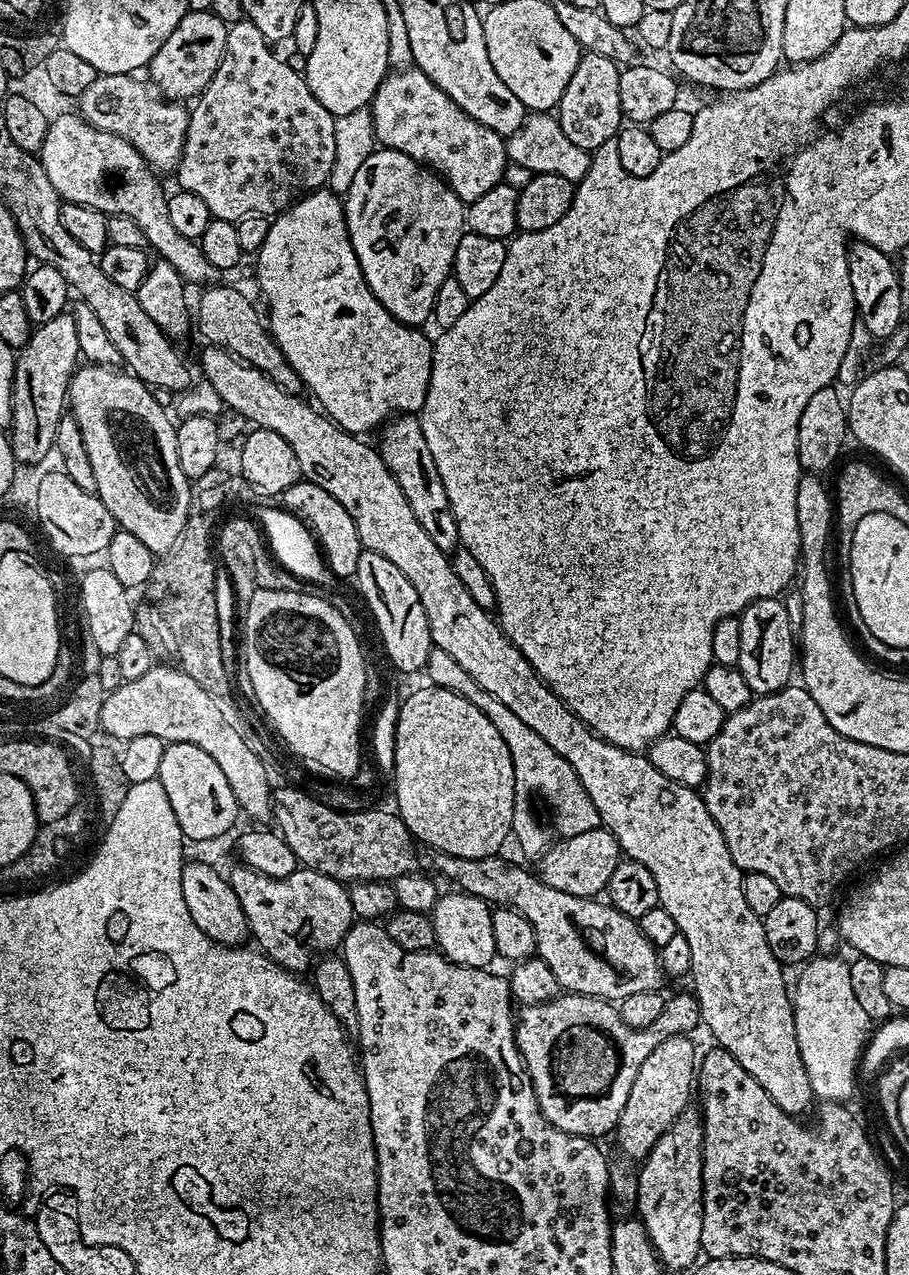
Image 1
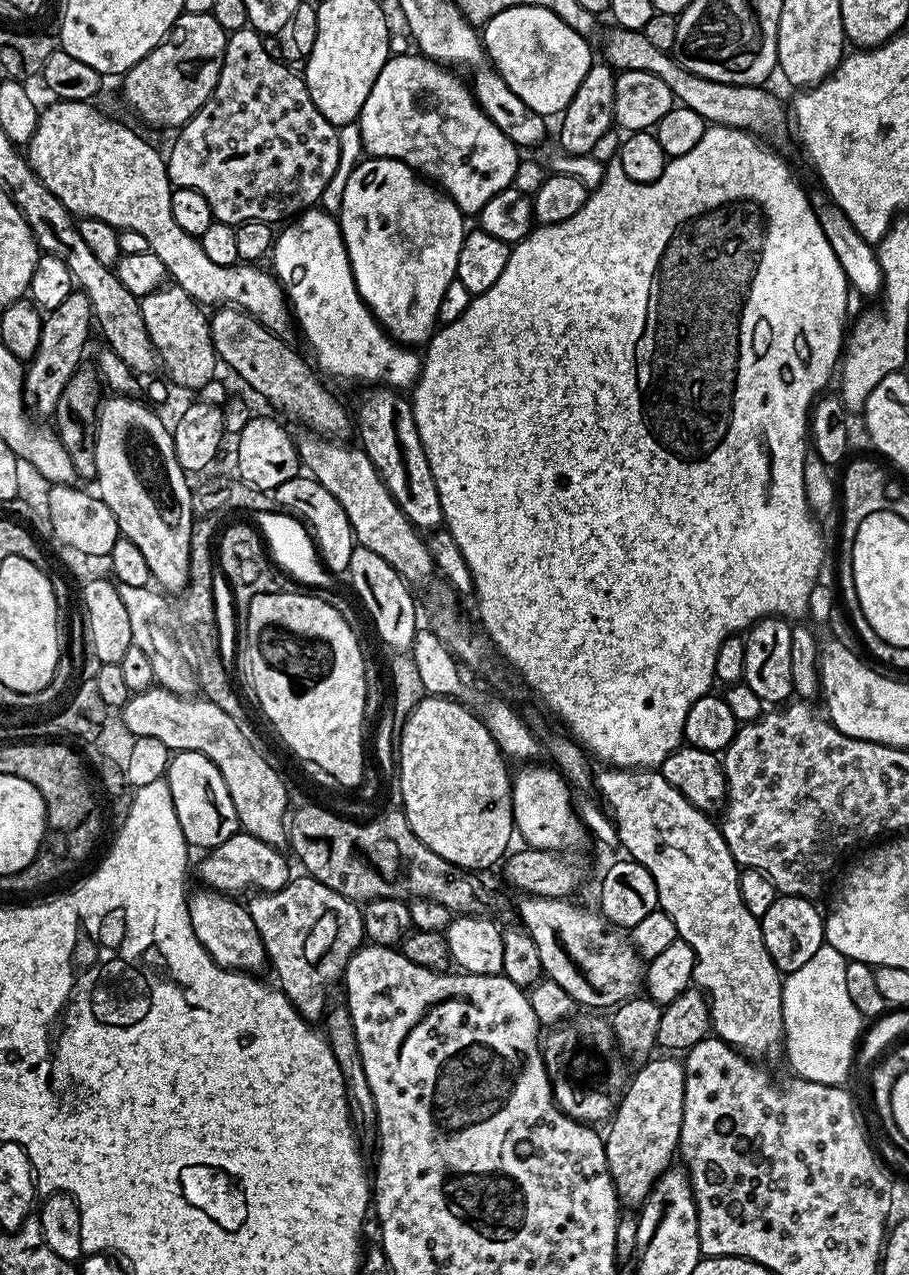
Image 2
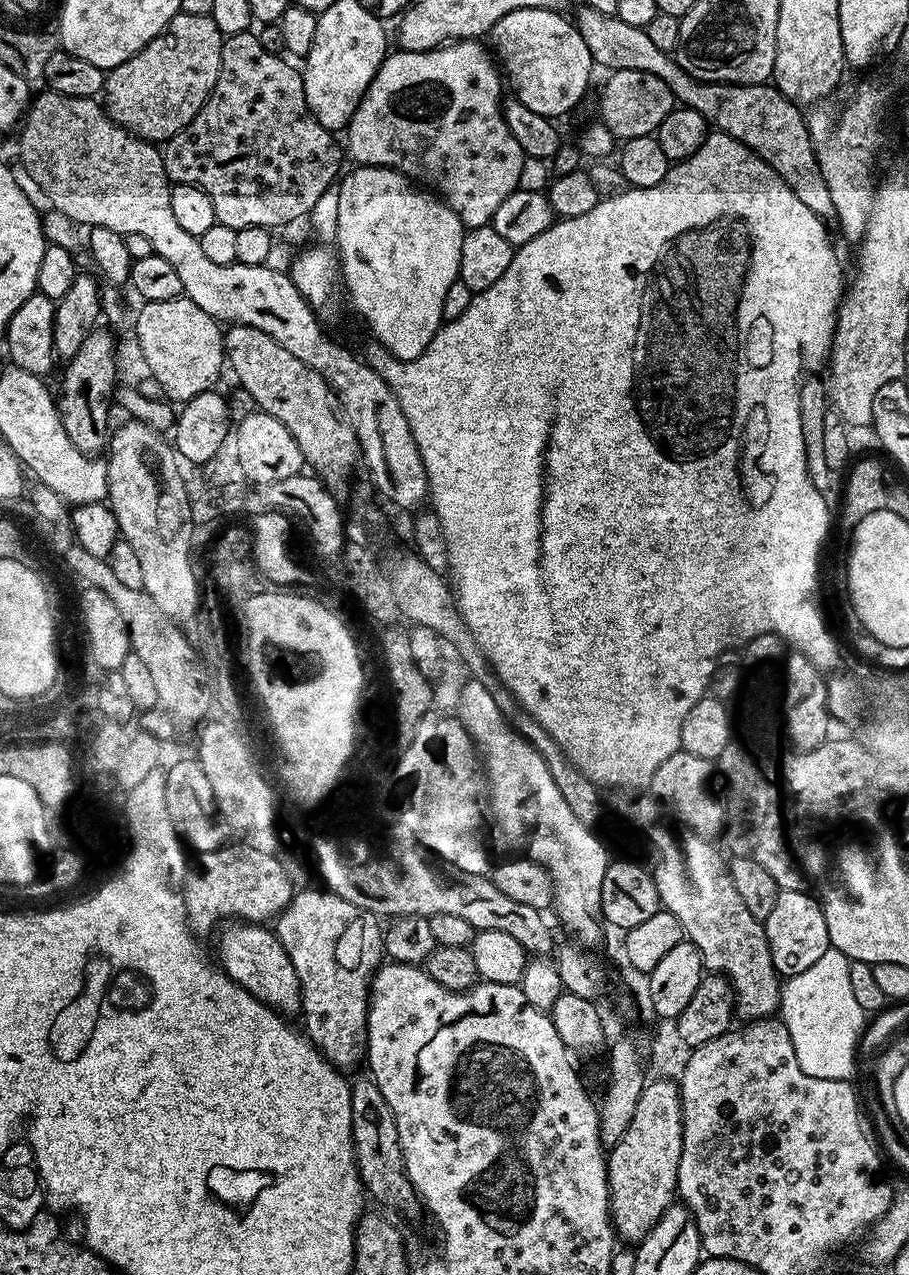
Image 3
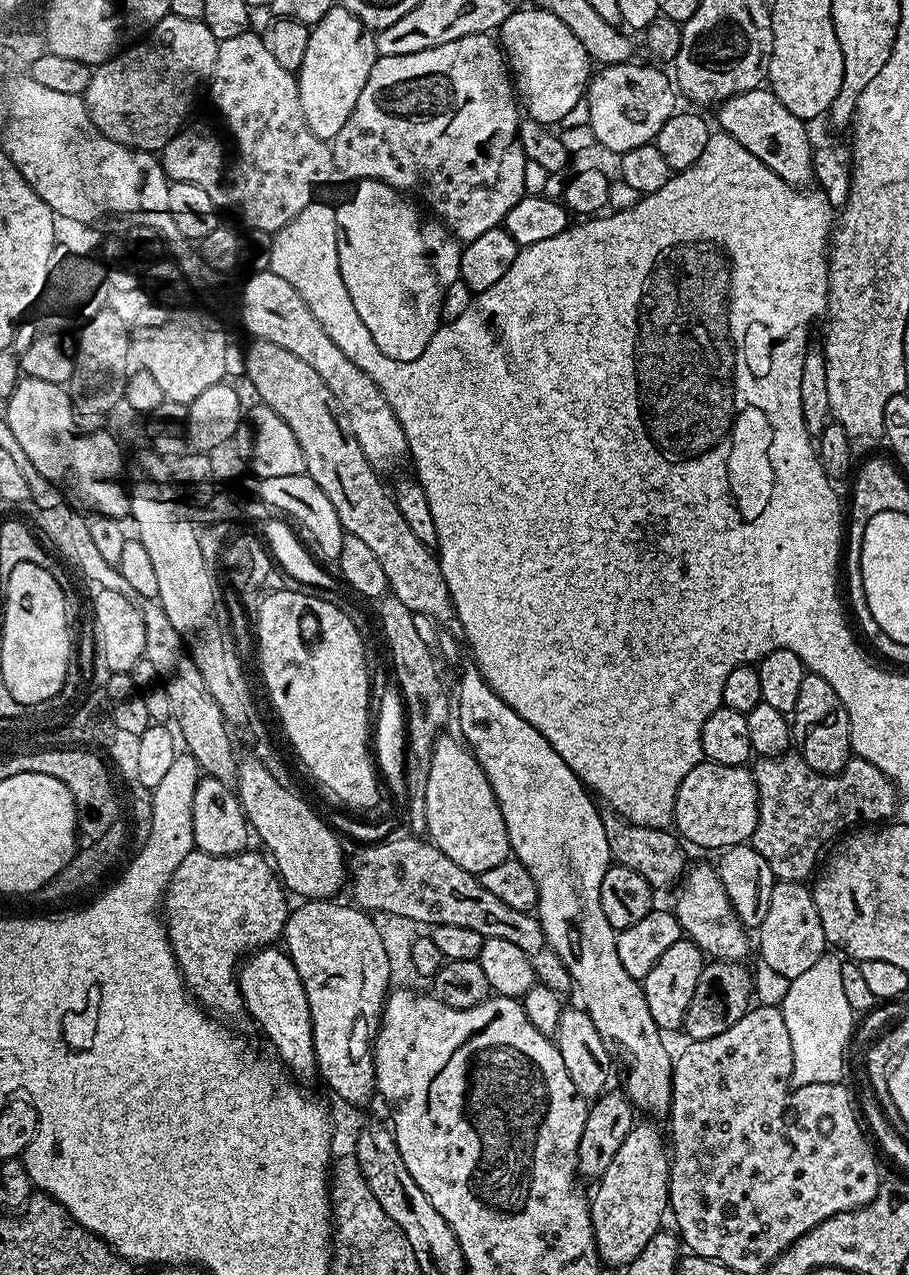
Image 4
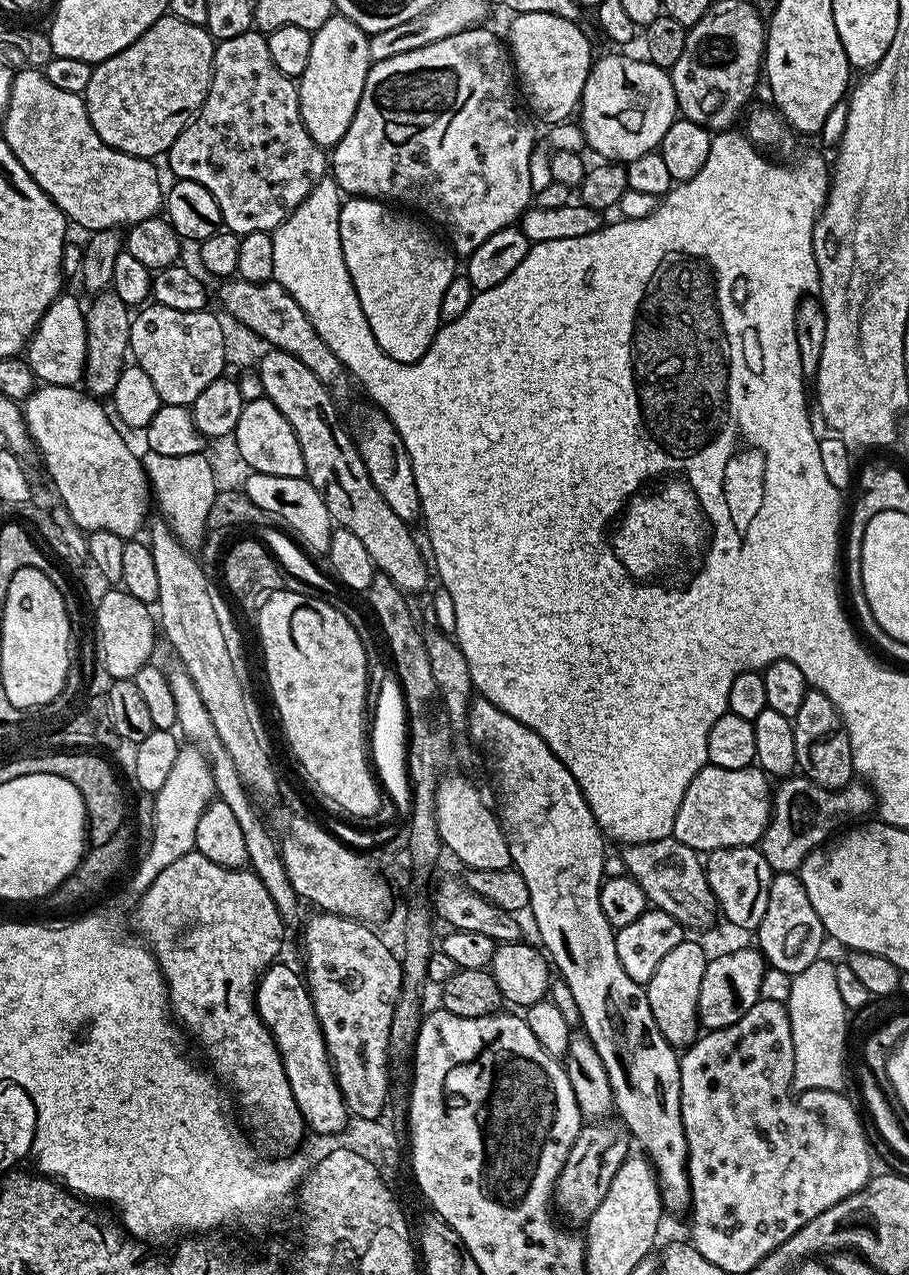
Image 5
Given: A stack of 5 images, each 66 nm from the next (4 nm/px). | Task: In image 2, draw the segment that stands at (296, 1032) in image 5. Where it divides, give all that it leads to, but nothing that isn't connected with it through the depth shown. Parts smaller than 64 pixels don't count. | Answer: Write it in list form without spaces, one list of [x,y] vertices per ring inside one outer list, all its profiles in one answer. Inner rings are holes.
[[[200,890],[204,892],[191,893],[188,902],[188,913],[190,914],[190,922],[194,934],[198,938],[198,942],[202,942],[202,946],[210,954],[212,961],[223,968],[235,968],[241,972],[249,974],[259,973],[260,967],[265,967],[268,955],[264,949],[262,938],[258,934],[258,930],[254,926],[254,918],[250,918],[247,907],[243,903],[239,904],[239,899],[233,898],[228,894],[213,894],[208,890]]]

